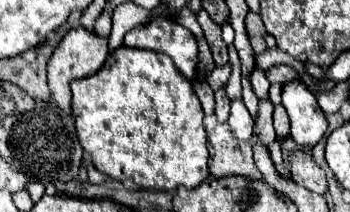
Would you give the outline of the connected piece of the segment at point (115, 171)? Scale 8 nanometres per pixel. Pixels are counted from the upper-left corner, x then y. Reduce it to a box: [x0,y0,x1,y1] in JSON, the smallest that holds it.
[70,46,210,190]

